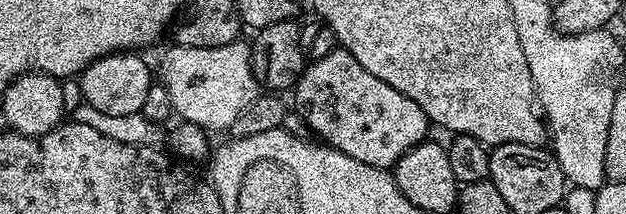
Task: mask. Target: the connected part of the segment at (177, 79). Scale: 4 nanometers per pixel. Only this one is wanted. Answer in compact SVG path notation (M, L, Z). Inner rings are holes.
M237 41L217 47L169 46L158 67L158 79L170 95L173 112L185 123L198 125L204 131L227 132L235 119L254 101L258 84L252 68L252 48L247 42Z

